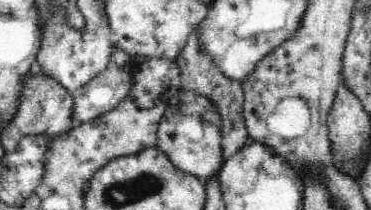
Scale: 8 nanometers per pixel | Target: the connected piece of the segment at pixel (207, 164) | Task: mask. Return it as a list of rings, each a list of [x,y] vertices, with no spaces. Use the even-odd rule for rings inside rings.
[[[188,91],[187,94],[188,108],[192,106],[192,110],[190,110],[190,112],[192,112],[192,114],[194,114],[194,112],[204,112],[204,138],[202,138],[200,142],[192,142],[192,140],[188,140],[188,138],[184,138],[184,136],[178,136],[178,134],[176,134],[176,128],[174,128],[174,126],[176,126],[176,120],[180,120],[182,110],[180,110],[180,100],[173,97],[168,102],[168,107],[160,121],[157,130],[158,140],[155,146],[172,161],[172,164],[176,168],[183,170],[185,173],[193,174],[200,179],[207,179],[214,177],[224,164],[220,135],[222,117],[220,117],[220,113],[218,113],[216,106],[214,106],[208,98],[196,96],[196,94],[190,91]],[[194,106],[198,106],[198,108],[194,108]]]

